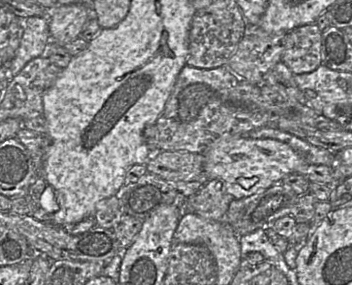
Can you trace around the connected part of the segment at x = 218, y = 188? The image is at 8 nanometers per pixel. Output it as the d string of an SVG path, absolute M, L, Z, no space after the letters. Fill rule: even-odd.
M208 180L194 195L187 197L186 211L204 219L220 221L225 219L232 199L222 181Z

